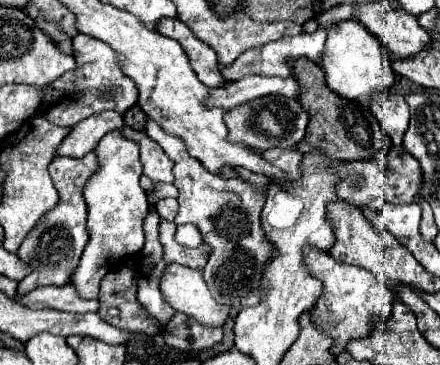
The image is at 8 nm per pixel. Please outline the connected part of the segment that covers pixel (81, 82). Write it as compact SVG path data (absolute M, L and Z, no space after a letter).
M80 34L72 38L72 44L76 48L76 69L66 72L62 78L52 82L52 86L46 88L44 104L40 114L58 126L74 126L80 120L86 120L88 116L102 114L108 110L116 110L124 114L128 108L132 108L138 102L138 88L136 84L122 72L122 66L118 62L118 54L104 42Z

